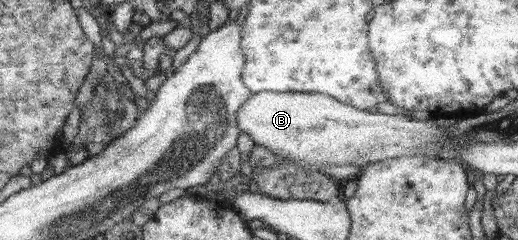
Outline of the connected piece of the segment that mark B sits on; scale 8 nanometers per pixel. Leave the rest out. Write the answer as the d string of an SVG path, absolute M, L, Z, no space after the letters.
M263 91L251 95L237 113L237 122L240 124L240 129L250 136L255 144L279 154L283 161L321 167L329 165L361 165L363 167L363 165L396 157L411 156L414 150L420 150L428 144L440 144L446 140L444 128L438 126L432 118L419 121L405 115L372 113L353 108L352 105L343 104L332 96L319 93Z

